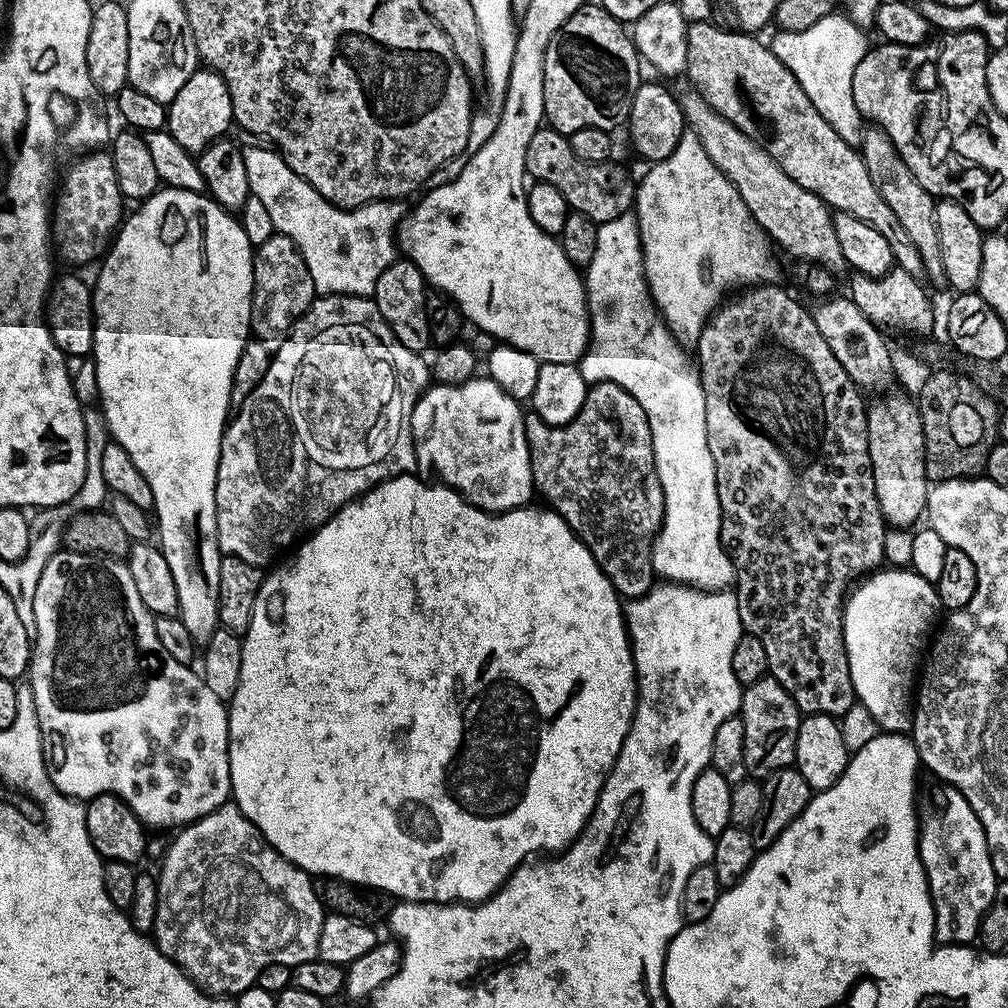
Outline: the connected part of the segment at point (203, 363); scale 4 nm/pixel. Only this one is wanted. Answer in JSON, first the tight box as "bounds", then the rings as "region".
{"bounds":[90,186,254,646],"region":[[[164,186],[137,208],[140,209],[121,223],[110,247],[103,253],[104,265],[101,266],[100,273],[96,276],[96,284],[94,283],[92,288],[92,314],[96,325],[90,360],[91,363],[96,363],[96,392],[100,395],[98,408],[104,413],[109,437],[118,446],[122,446],[126,454],[130,454],[130,462],[134,462],[142,478],[150,482],[150,490],[154,494],[152,508],[154,513],[156,512],[157,522],[160,523],[158,546],[164,551],[166,563],[170,565],[170,574],[174,574],[174,587],[178,590],[178,615],[180,621],[186,626],[186,630],[190,632],[193,643],[202,646],[208,641],[210,634],[216,632],[220,622],[218,618],[218,566],[221,552],[220,540],[216,536],[216,475],[218,474],[220,443],[230,419],[234,366],[238,366],[238,358],[250,339],[254,246],[250,238],[246,238],[246,230],[240,224],[239,219],[204,192],[191,192]]]}

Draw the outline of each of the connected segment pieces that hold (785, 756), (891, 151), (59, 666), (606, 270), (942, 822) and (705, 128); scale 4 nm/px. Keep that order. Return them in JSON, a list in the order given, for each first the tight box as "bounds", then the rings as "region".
[{"bounds":[738,675,802,778],"region":[[[766,675],[743,689],[738,714],[746,730],[744,749],[749,777],[767,778],[780,768],[791,768],[795,765],[798,726],[802,713],[792,695],[774,677]]]},{"bounds":[862,127,945,285],"region":[[[869,127],[862,136],[862,155],[866,166],[870,170],[870,178],[874,178],[874,186],[886,198],[886,206],[894,210],[898,222],[910,234],[914,246],[918,246],[918,254],[922,254],[922,262],[927,279],[943,285],[945,283],[944,267],[942,266],[942,246],[938,246],[938,226],[936,225],[937,197],[931,196],[923,186],[914,178],[910,166],[898,154],[894,142],[885,134],[883,128]]]},{"bounds":[30,550,232,830],"region":[[[59,550],[50,557],[46,562],[45,569],[42,570],[42,576],[38,581],[38,586],[34,595],[34,643],[32,645],[32,659],[30,661],[30,687],[32,690],[32,701],[36,707],[36,717],[40,723],[40,737],[42,738],[42,754],[46,762],[46,770],[50,782],[54,782],[54,786],[62,795],[67,796],[77,802],[87,802],[101,796],[102,794],[110,794],[122,798],[122,802],[126,802],[126,806],[130,806],[130,810],[134,810],[134,814],[139,818],[140,823],[152,830],[164,830],[160,828],[172,828],[171,830],[179,830],[185,824],[192,824],[196,820],[202,819],[206,814],[210,814],[214,810],[218,810],[218,806],[229,803],[232,795],[232,783],[230,782],[230,754],[228,753],[228,709],[225,701],[222,701],[214,695],[210,690],[210,686],[206,686],[203,675],[199,671],[191,672],[193,669],[189,665],[182,662],[174,662],[174,658],[170,658],[170,654],[166,654],[166,650],[162,650],[162,642],[158,642],[158,630],[156,629],[156,617],[150,610],[146,610],[146,606],[142,606],[142,598],[138,598],[138,590],[134,587],[134,578],[130,578],[130,570],[127,563],[121,562],[116,558],[101,558],[99,556],[88,556],[85,552],[70,552],[67,550]]]},{"bounds":[582,212,736,590],"region":[[[632,212],[622,214],[610,222],[599,225],[598,227],[598,247],[590,266],[583,273],[584,291],[588,297],[588,322],[590,325],[590,339],[588,349],[582,357],[583,363],[592,364],[588,370],[588,380],[591,385],[601,384],[609,380],[618,386],[622,386],[646,410],[646,418],[650,422],[650,434],[652,435],[652,445],[654,446],[654,462],[658,470],[658,482],[662,486],[664,495],[664,521],[660,524],[660,530],[656,533],[656,541],[652,543],[652,570],[657,577],[663,578],[668,582],[679,582],[690,584],[693,588],[703,588],[705,590],[728,590],[733,587],[736,579],[736,568],[732,565],[732,559],[724,551],[724,544],[720,540],[720,499],[716,489],[716,467],[714,458],[710,458],[710,446],[706,442],[706,398],[700,385],[700,374],[693,357],[687,356],[685,345],[679,344],[674,339],[672,332],[668,329],[668,323],[664,320],[664,315],[652,301],[652,291],[646,287],[644,279],[644,248],[640,245],[640,227]]]},{"bounds":[918,782,998,945],"region":[[[943,782],[923,789],[918,800],[920,861],[928,879],[934,906],[934,940],[937,945],[971,945],[979,937],[980,923],[994,898],[998,877],[978,814],[954,786]]]},{"bounds":[679,90,845,270],"region":[[[691,90],[679,93],[680,109],[685,125],[697,136],[710,154],[710,160],[718,166],[720,173],[738,190],[742,202],[758,222],[760,229],[768,235],[773,245],[785,248],[792,256],[808,260],[812,264],[823,264],[833,270],[845,267],[842,246],[838,246],[838,234],[834,230],[834,212],[810,190],[802,190],[766,150],[751,140],[738,126],[726,122],[722,114],[713,110],[702,94]]]}]

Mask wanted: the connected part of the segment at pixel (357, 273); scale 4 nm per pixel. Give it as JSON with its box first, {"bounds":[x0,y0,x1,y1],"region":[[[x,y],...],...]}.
{"bounds":[244,148,406,297],"region":[[[244,148],[251,196],[265,204],[276,232],[294,241],[306,262],[306,270],[310,270],[317,293],[371,297],[382,270],[397,259],[398,229],[406,215],[405,205],[399,200],[376,200],[361,208],[336,208],[314,186],[294,174],[279,152],[268,148]]]}

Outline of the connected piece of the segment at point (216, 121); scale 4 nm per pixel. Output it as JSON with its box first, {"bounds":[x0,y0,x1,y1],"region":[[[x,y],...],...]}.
{"bounds":[166,70,233,154],"region":[[[197,70],[190,78],[186,78],[186,86],[178,90],[178,94],[172,103],[166,108],[166,130],[186,151],[199,154],[206,146],[210,146],[215,140],[229,135],[228,127],[233,127],[232,99],[226,82],[217,72],[211,70]]]}

